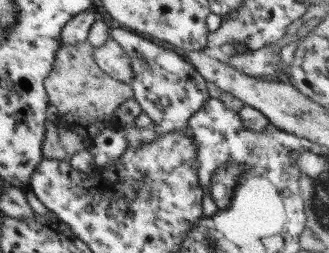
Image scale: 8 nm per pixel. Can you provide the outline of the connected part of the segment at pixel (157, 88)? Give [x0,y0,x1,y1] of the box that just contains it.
[110,28,210,135]

